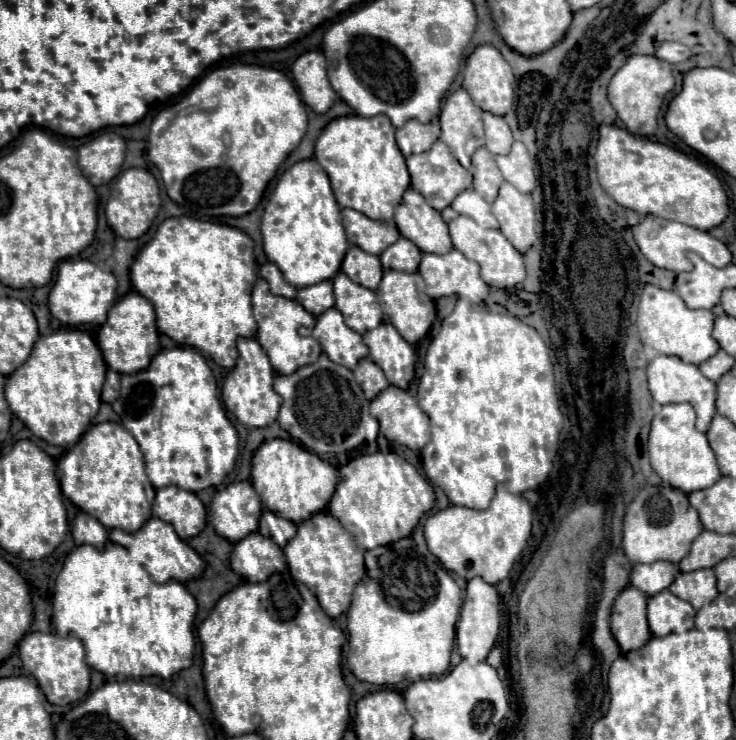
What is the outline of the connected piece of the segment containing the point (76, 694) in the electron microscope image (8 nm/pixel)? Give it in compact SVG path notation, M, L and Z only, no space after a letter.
M28 632L18 644L18 654L20 654L22 666L26 668L28 674L36 678L40 690L46 694L50 704L66 706L86 696L90 688L90 666L86 664L86 652L80 640L72 636L62 638L58 634Z

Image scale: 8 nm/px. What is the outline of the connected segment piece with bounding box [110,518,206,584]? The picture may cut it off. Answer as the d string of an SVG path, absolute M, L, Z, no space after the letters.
M150 518L138 532L124 532L124 530L110 530L110 542L120 544L122 548L128 550L128 554L132 558L138 558L138 562L144 564L144 568L148 570L148 574L158 582L164 584L168 580L176 580L176 582L188 582L194 578L200 578L200 574L204 572L204 560L200 558L200 554L190 548L184 540L180 540L174 532L174 528L160 520L160 518Z

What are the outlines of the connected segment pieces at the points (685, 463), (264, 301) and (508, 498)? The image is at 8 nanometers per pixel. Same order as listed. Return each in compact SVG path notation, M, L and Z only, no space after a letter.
M666 404L652 420L650 430L650 464L656 474L672 488L680 488L684 494L704 490L720 478L716 456L708 444L706 434L694 428L696 414L690 404Z
M258 278L254 290L252 290L252 308L254 308L254 316L258 322L258 334L256 340L260 342L260 346L264 348L264 352L270 358L270 364L274 366L274 370L278 374L292 374L308 364L314 364L320 356L320 344L318 340L312 336L316 318L306 312L304 308L300 308L300 304L296 300L286 300L282 296L274 296L268 290L268 282Z
M502 484L486 510L472 510L464 506L448 506L432 514L424 524L428 550L442 562L442 566L460 578L484 578L488 584L504 580L514 560L524 550L532 530L532 508L522 496L510 494Z

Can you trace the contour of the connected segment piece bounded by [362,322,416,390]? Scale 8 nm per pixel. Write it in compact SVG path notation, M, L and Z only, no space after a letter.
M382 322L378 328L368 330L362 338L370 350L370 358L384 370L388 382L406 390L408 382L414 378L414 348L390 322Z

